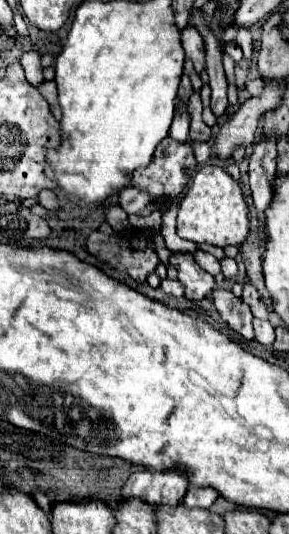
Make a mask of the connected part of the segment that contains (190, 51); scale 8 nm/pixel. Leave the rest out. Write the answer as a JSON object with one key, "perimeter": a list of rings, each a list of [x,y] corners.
{"perimeter":[[[185,28],[181,32],[181,46],[185,50],[185,58],[189,58],[195,66],[197,72],[203,72],[203,58],[205,58],[205,50],[203,50],[203,38],[195,28]]]}

